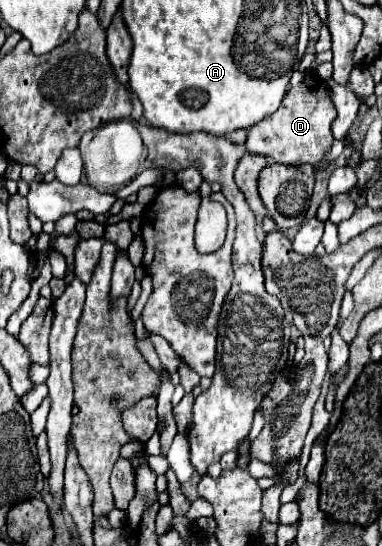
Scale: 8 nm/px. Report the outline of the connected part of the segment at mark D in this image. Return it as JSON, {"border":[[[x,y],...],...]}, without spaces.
{"border":[[[294,71],[290,79],[290,89],[282,99],[278,111],[262,119],[262,123],[256,123],[248,131],[248,139],[244,145],[248,153],[270,157],[276,163],[288,163],[294,167],[308,163],[316,167],[334,141],[330,131],[334,119],[336,119],[336,107],[328,95],[326,81],[322,81],[316,73],[310,71],[306,73]]]}

